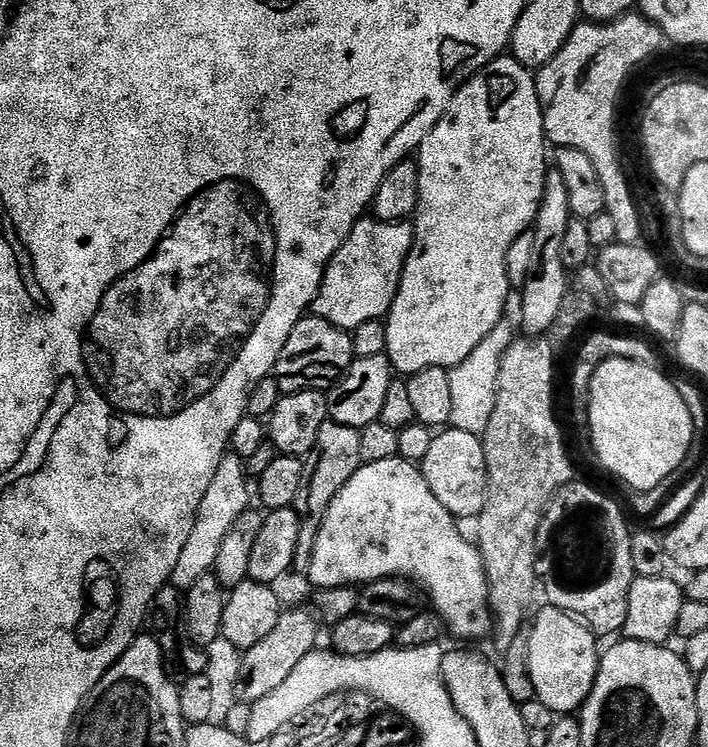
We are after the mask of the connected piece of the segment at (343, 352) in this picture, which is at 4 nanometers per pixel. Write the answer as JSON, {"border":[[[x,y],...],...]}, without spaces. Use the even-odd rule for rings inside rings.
{"border":[[[308,314],[297,322],[294,330],[290,330],[290,338],[286,338],[286,346],[282,346],[282,354],[274,369],[275,382],[284,394],[327,390],[342,379],[355,359],[352,338],[345,329],[326,322],[320,316]]]}

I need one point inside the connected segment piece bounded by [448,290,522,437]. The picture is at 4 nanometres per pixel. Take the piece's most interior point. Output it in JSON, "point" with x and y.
{"point":[473,383]}

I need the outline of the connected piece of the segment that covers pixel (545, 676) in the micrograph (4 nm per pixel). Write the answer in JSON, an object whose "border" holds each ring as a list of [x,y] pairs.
{"border":[[[544,606],[531,621],[532,633],[528,647],[530,678],[534,682],[536,699],[557,714],[572,714],[584,707],[596,681],[601,653],[596,652],[597,637],[587,624],[567,612]]]}

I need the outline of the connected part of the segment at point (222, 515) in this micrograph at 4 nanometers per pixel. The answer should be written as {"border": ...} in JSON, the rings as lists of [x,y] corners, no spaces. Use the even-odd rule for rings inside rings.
{"border":[[[225,454],[218,462],[218,470],[210,482],[210,490],[206,490],[206,494],[202,498],[202,506],[198,506],[194,530],[190,530],[190,539],[186,541],[186,547],[183,548],[182,554],[178,558],[178,566],[174,566],[172,571],[171,587],[186,590],[190,586],[194,586],[194,582],[198,582],[198,578],[209,575],[215,569],[218,546],[222,546],[222,538],[226,538],[226,534],[230,534],[230,526],[234,526],[234,522],[238,522],[238,518],[242,518],[242,514],[249,511],[248,483],[250,483],[250,477],[246,471],[245,461],[241,460],[239,456]]]}

